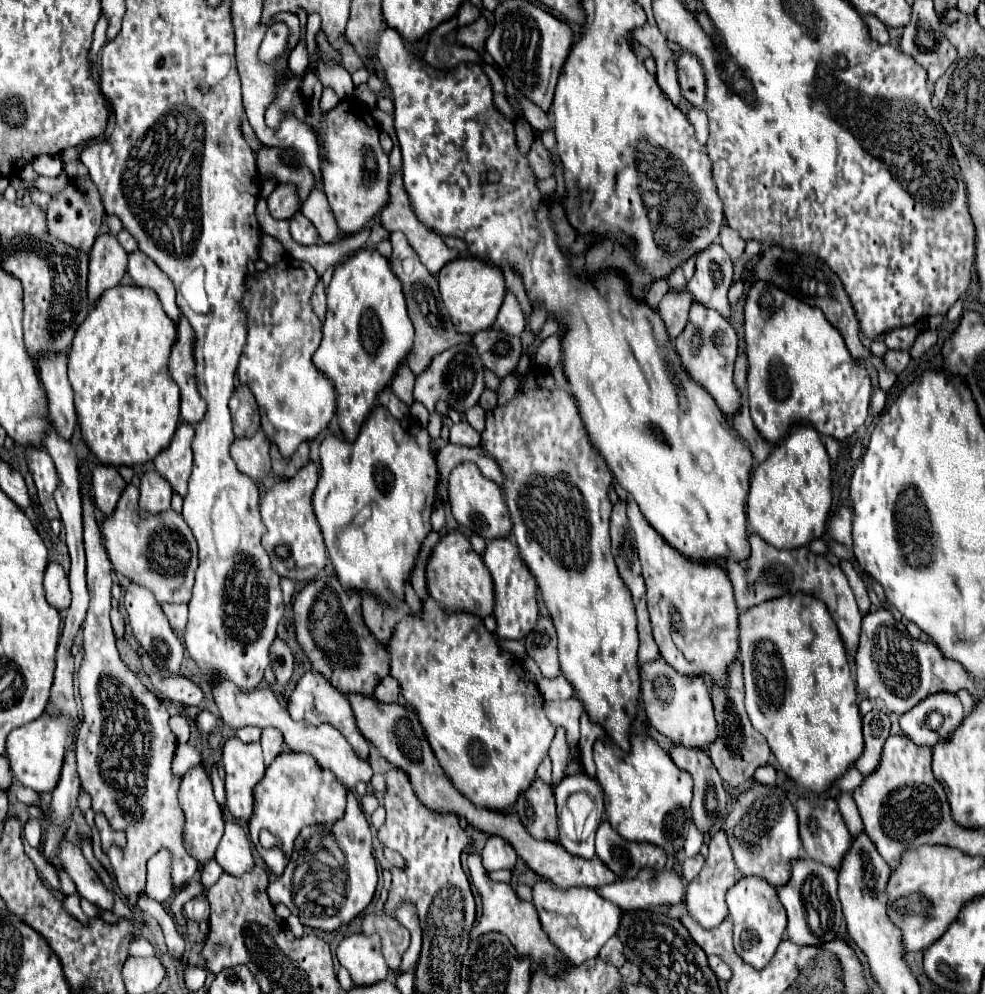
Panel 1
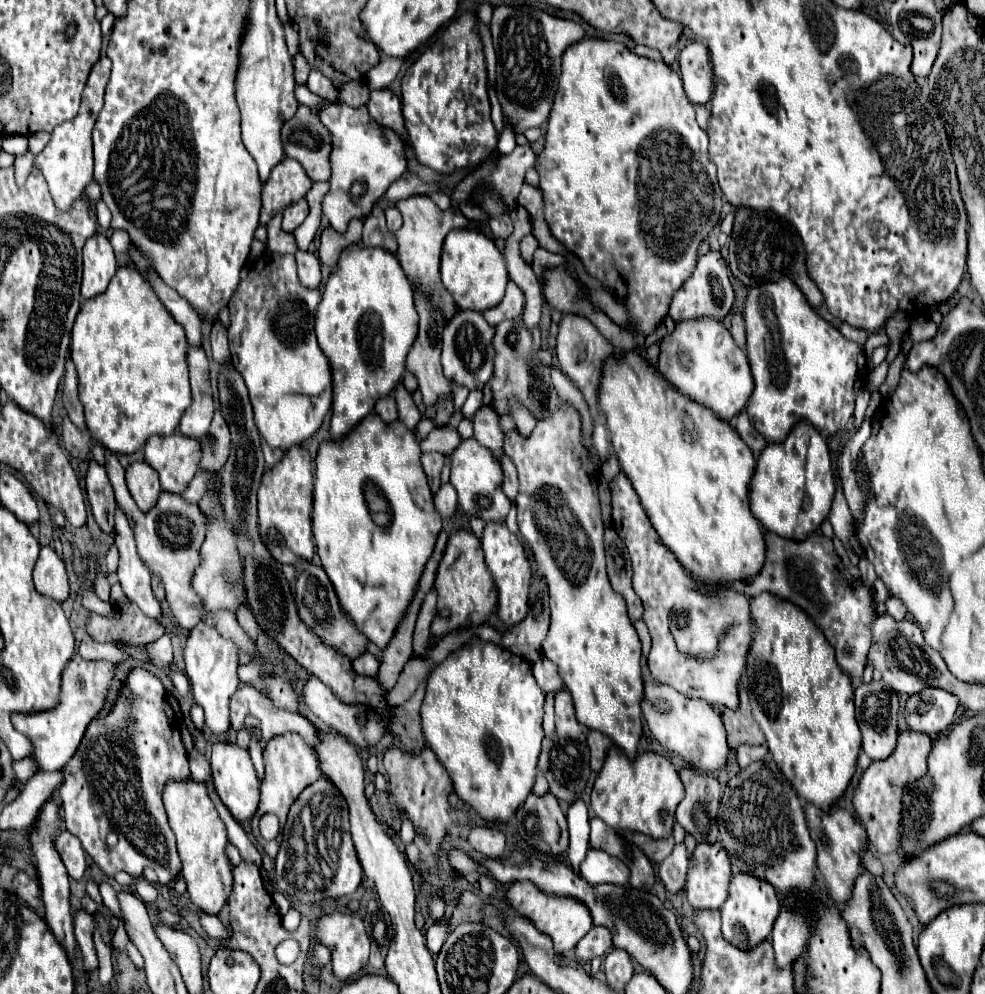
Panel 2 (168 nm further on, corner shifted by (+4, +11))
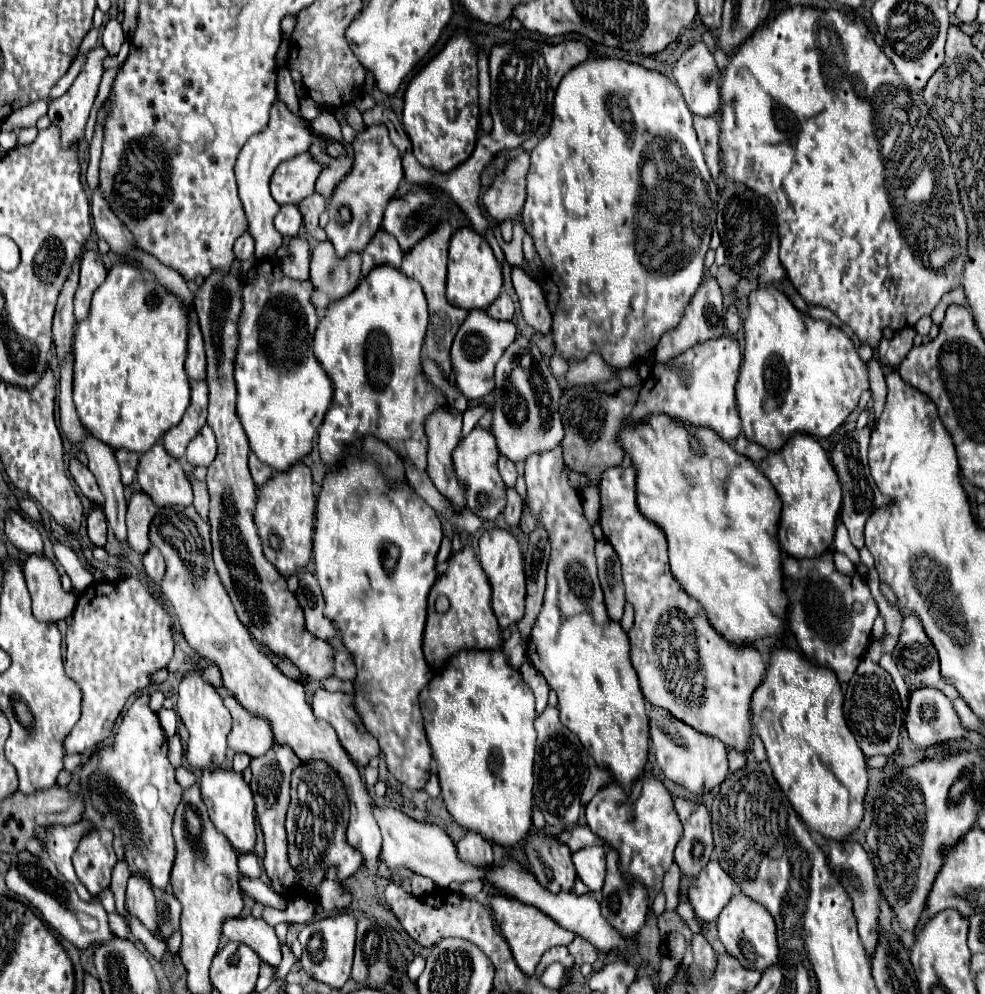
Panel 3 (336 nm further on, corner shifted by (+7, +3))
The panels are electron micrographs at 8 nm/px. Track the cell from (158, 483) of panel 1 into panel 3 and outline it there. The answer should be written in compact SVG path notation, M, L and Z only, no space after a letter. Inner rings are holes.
M135 492L129 500L127 506L127 538L129 538L129 548L143 554L149 550L149 524L155 516L157 508L145 492Z

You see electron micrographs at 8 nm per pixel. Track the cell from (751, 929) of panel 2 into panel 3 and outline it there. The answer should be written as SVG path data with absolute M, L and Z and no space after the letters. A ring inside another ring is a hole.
M743 892L731 896L727 906L721 910L719 920L717 920L717 930L727 954L737 958L743 968L763 972L765 968L777 962L779 948L777 948L775 922L769 916L769 912L761 908L761 904L757 904L755 900L749 900L749 896L745 896Z

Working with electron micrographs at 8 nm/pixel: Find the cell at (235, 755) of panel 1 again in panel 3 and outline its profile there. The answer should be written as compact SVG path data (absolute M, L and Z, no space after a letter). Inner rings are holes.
M217 768L217 772L203 772L199 780L199 788L203 792L203 802L209 808L209 818L215 828L225 834L231 846L237 852L251 852L255 846L255 804L249 784L243 780L243 774L235 770Z

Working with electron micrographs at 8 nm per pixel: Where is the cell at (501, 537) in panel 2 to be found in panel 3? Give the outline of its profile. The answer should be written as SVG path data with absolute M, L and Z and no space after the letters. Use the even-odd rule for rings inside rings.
M493 528L483 532L479 540L479 554L477 554L489 582L493 588L493 612L499 620L501 630L509 630L515 626L523 616L523 602L525 602L525 572L523 572L523 554L519 548L517 538L501 528Z

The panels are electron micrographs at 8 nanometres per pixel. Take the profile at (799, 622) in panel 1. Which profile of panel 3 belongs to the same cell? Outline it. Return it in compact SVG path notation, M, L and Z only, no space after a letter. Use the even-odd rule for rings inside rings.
M781 646L773 648L763 682L753 692L751 700L753 726L759 732L767 760L773 768L773 776L779 782L785 796L793 804L801 820L817 830L825 838L845 840L863 818L863 798L868 787L868 767L865 756L851 734L843 716L843 692L837 676L831 670L803 658L799 650Z

